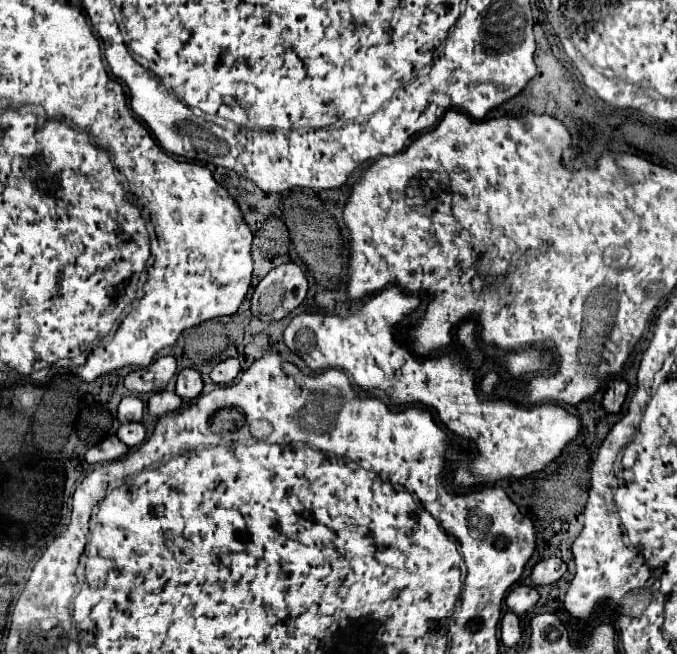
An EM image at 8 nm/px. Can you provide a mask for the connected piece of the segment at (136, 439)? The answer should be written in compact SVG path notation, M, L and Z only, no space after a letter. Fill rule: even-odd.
M128 422L128 424L122 424L122 426L118 428L118 438L120 438L126 446L134 448L134 446L138 446L138 444L144 442L146 430L144 430L144 426L142 426L140 422Z

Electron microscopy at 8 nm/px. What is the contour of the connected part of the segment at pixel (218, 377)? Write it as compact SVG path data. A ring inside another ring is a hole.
M228 358L228 360L220 362L220 364L210 372L210 378L212 378L212 382L224 386L224 384L234 382L234 378L238 376L238 372L240 372L238 360L236 360L236 358Z

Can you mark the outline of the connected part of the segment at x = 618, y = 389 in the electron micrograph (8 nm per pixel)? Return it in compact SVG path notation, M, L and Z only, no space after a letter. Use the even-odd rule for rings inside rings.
M620 378L612 380L608 384L606 394L604 394L604 400L602 400L606 412L618 414L620 408L622 408L622 404L624 404L624 400L626 400L626 394L628 394L628 382L626 380L620 380Z

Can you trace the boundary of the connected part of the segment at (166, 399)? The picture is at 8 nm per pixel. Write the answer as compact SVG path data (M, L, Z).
M156 392L148 400L148 414L150 416L162 416L166 412L176 410L180 404L182 404L182 400L174 392Z

